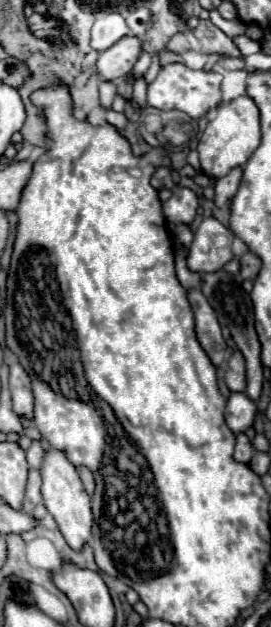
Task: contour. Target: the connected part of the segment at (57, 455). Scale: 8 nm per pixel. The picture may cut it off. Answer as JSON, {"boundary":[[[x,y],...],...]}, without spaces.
{"boundary":[[[49,449],[43,455],[43,463],[41,463],[41,495],[43,495],[43,503],[47,507],[47,511],[53,515],[53,519],[59,525],[59,531],[63,533],[65,541],[69,543],[71,549],[79,551],[91,537],[91,525],[93,525],[93,517],[91,517],[91,497],[85,493],[83,483],[77,475],[75,465],[67,459],[67,455],[59,449]]]}

